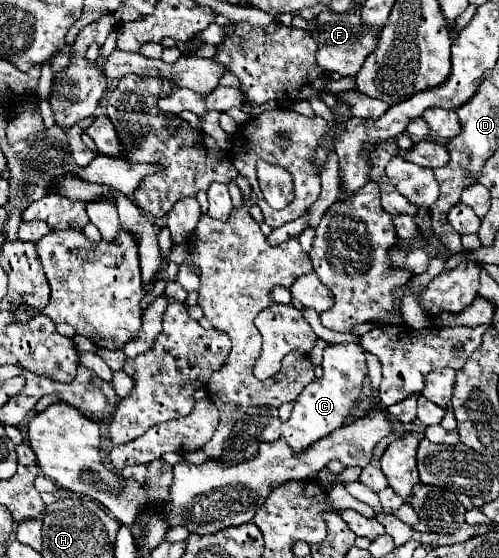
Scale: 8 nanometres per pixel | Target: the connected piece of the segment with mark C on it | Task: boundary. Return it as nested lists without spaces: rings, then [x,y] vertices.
[[[349,342],[349,344],[327,344],[323,352],[323,376],[313,380],[301,396],[295,400],[295,408],[287,422],[281,424],[281,436],[295,452],[305,452],[313,442],[325,438],[333,430],[337,430],[341,424],[347,422],[349,412],[359,398],[361,384],[367,376],[365,366],[365,350],[361,344]]]

